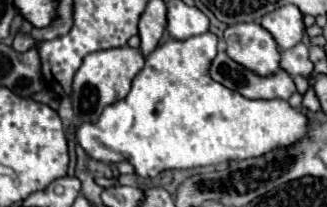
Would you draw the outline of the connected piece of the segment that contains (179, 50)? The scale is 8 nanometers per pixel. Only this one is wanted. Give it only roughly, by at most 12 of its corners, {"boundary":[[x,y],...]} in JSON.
{"boundary":[[217,36],[159,44],[71,130],[141,178],[263,156],[309,126],[207,70]]}

